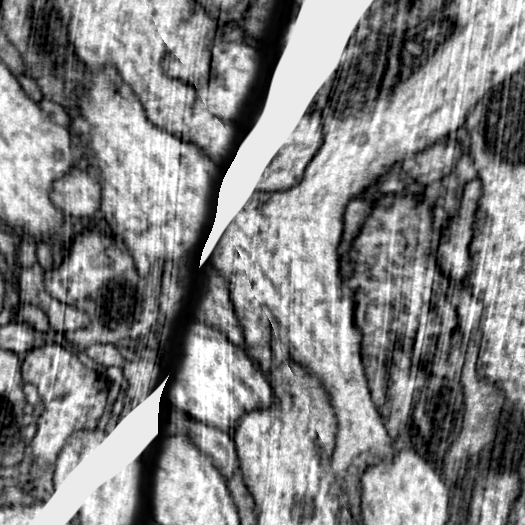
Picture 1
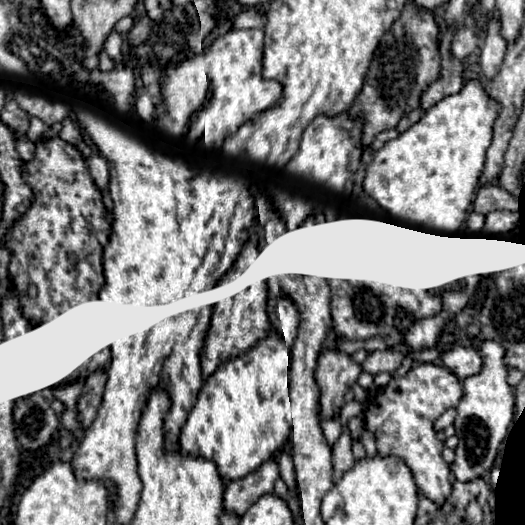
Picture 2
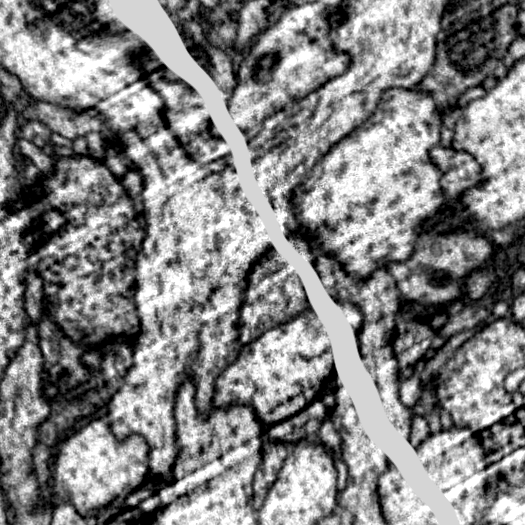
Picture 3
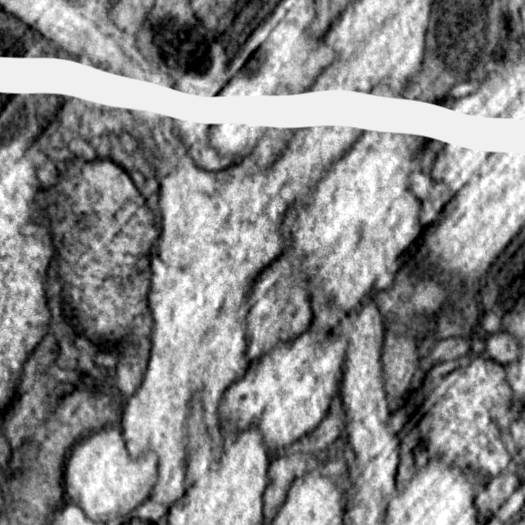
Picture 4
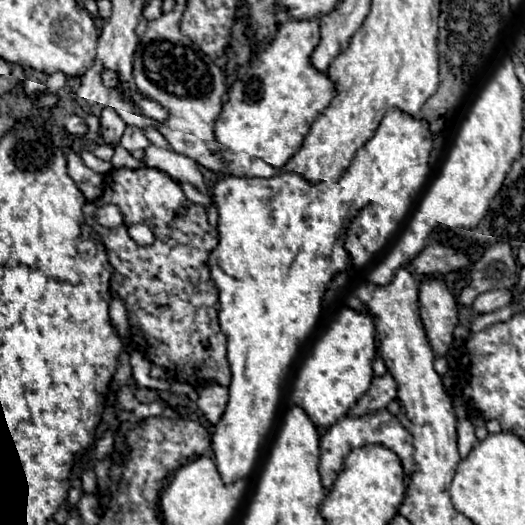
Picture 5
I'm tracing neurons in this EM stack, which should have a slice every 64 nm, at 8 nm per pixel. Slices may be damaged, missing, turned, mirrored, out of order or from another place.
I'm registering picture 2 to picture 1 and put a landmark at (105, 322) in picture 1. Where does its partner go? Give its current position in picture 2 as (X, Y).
(381, 329)

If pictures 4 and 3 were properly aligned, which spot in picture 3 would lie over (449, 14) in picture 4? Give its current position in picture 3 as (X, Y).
(458, 21)

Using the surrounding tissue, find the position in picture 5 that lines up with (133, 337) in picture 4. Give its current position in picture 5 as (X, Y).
(210, 358)

